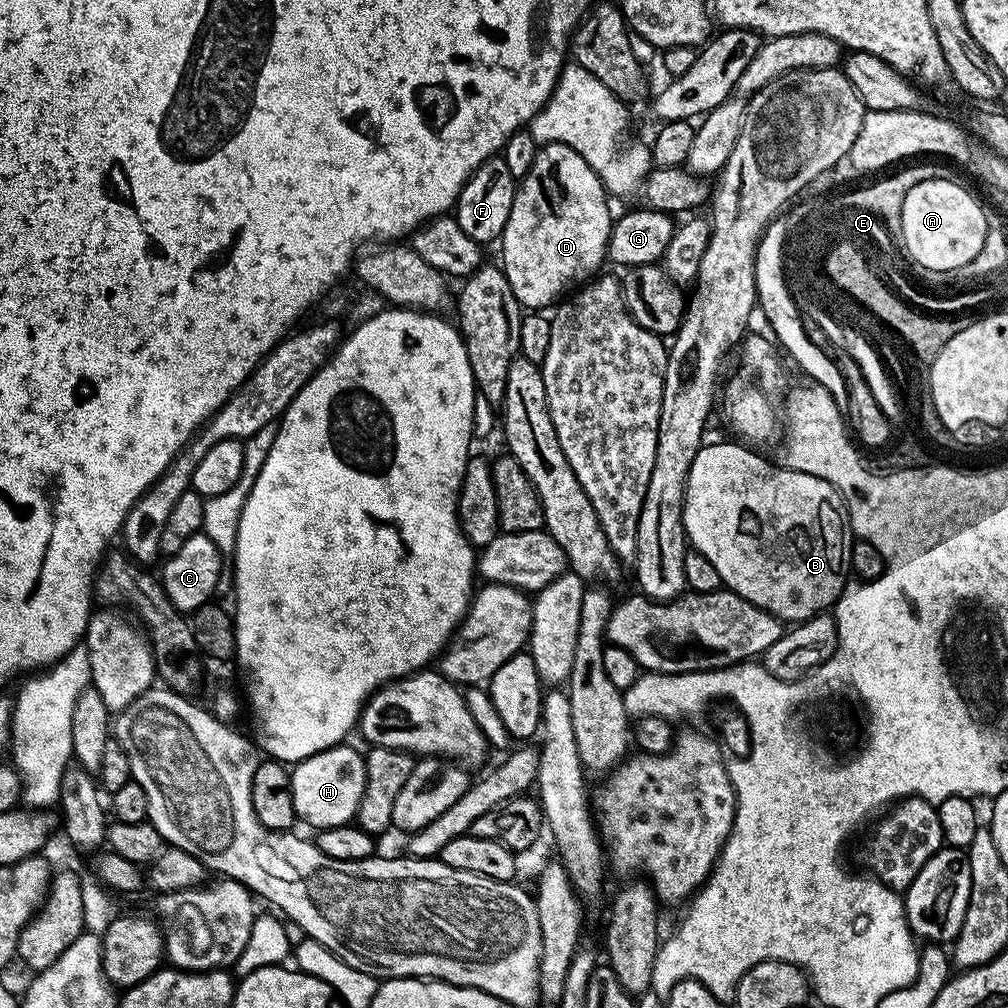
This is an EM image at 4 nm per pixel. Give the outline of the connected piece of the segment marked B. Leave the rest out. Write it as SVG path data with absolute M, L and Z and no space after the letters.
M708 442L698 450L698 454L694 454L694 462L690 466L690 474L684 491L684 534L687 543L701 556L706 557L710 566L714 566L714 570L718 570L720 583L725 589L737 592L742 598L754 602L759 608L764 608L770 614L777 616L781 622L799 622L809 620L812 616L821 615L835 605L844 585L850 580L848 563L854 536L848 522L848 508L836 487L830 482L826 482L814 474L796 472L793 468L783 467L779 463L771 464L770 461L760 457L763 455L759 451L753 450L743 443L735 443L711 444Z

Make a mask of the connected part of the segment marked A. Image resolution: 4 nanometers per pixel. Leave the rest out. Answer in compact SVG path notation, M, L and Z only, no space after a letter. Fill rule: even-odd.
M955 179L918 182L904 195L901 204L905 253L913 265L926 264L939 272L959 273L972 262L986 242L988 230L985 205L979 204Z

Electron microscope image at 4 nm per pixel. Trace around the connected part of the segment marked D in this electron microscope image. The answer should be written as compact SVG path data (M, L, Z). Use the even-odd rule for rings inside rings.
M546 144L537 151L534 166L530 166L523 180L519 181L514 206L510 210L510 218L502 237L502 267L521 309L551 309L569 289L583 285L601 271L600 263L605 263L608 239L614 223L614 215L608 209L608 200L610 201L610 196L604 191L604 183L596 177L582 154L570 150L570 146L565 144Z

